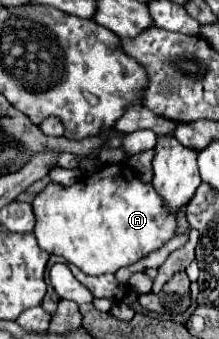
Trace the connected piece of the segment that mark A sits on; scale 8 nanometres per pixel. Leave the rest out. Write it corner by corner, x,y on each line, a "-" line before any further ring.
101,169
91,177
83,177
71,187
49,183
33,201
37,215
35,237
47,253
61,255
87,275
115,273
131,265
151,251
163,247
177,229
177,217
167,213
157,191
133,177
113,175

